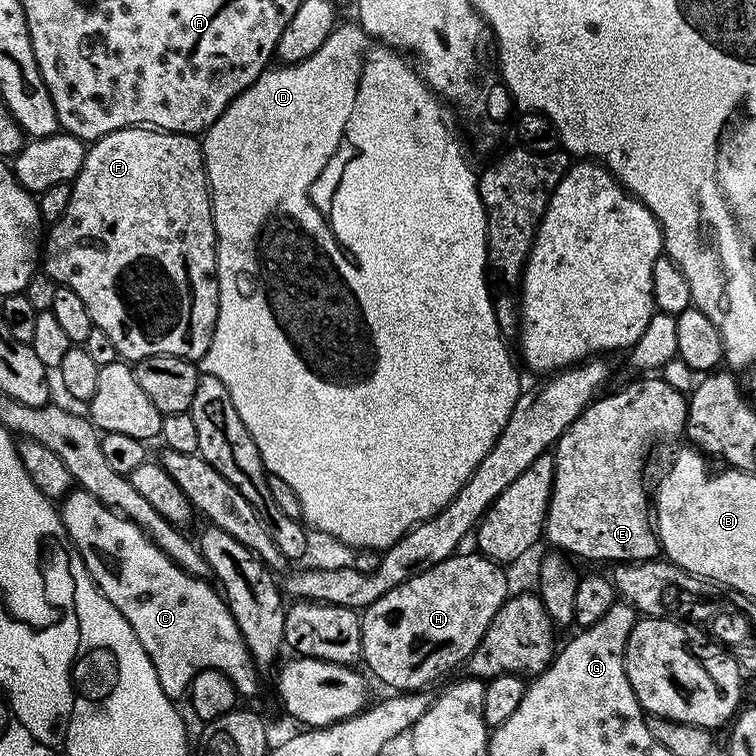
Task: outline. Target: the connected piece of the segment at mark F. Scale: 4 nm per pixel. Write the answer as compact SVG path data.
M141 126L123 128L106 134L87 149L85 161L76 178L71 181L72 193L66 214L47 229L42 244L42 270L58 286L66 286L82 298L92 323L114 342L117 357L128 362L145 360L151 356L181 356L183 360L199 361L212 341L218 318L220 295L216 281L216 231L212 217L212 193L208 191L208 171L204 169L204 149L195 135L187 132L162 132L158 128Z

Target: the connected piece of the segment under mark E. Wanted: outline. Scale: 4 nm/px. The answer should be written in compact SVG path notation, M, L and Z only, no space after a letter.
M640 378L633 384L628 384L620 393L612 392L609 396L601 395L592 401L572 425L565 430L554 445L554 459L556 469L554 470L554 486L550 506L544 523L543 539L552 543L553 549L564 554L571 554L573 557L581 556L584 560L612 560L611 562L647 562L657 559L661 555L660 540L656 536L656 529L650 523L650 492L644 489L644 459L652 452L655 444L663 440L672 440L676 435L685 431L688 422L688 402L685 393L680 393L672 384L664 380L648 380L652 378Z

